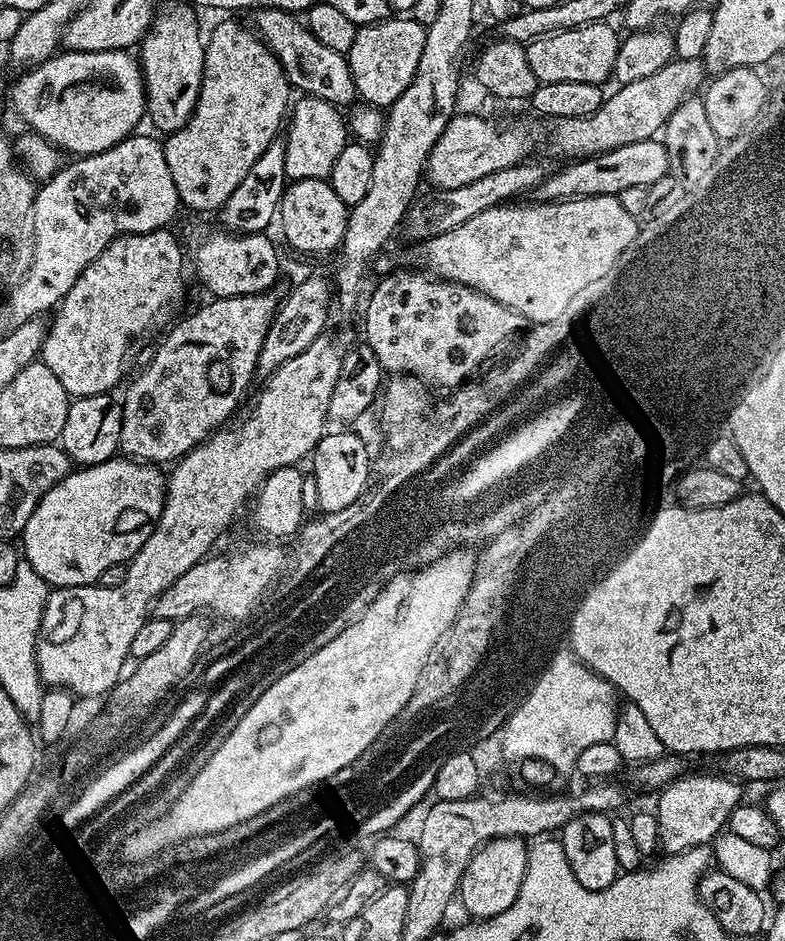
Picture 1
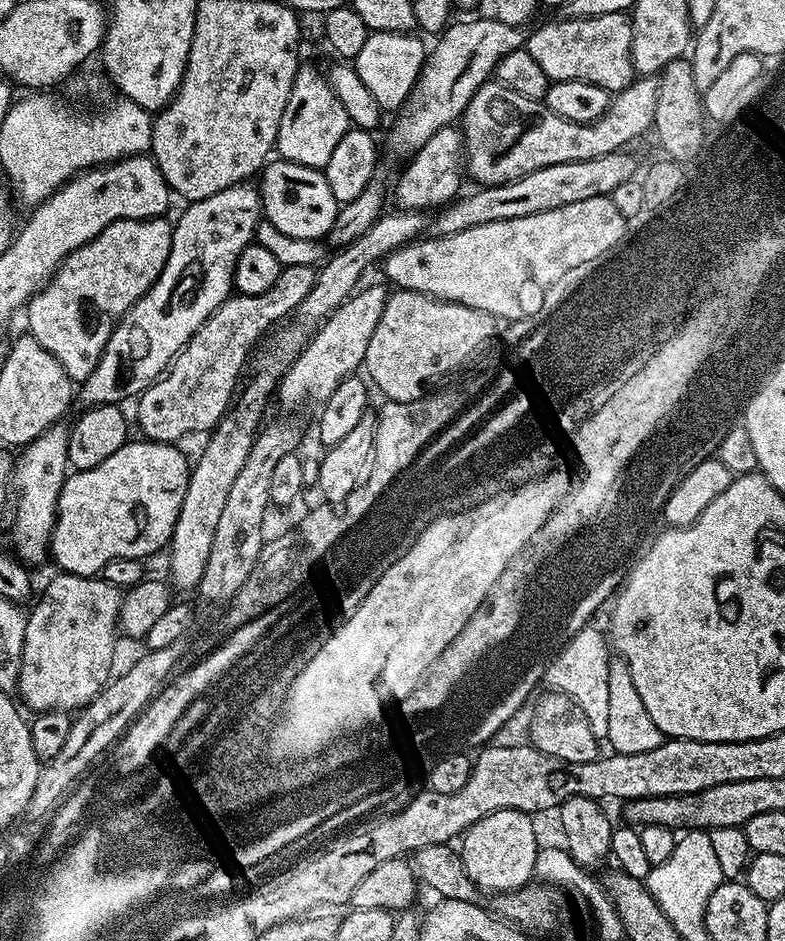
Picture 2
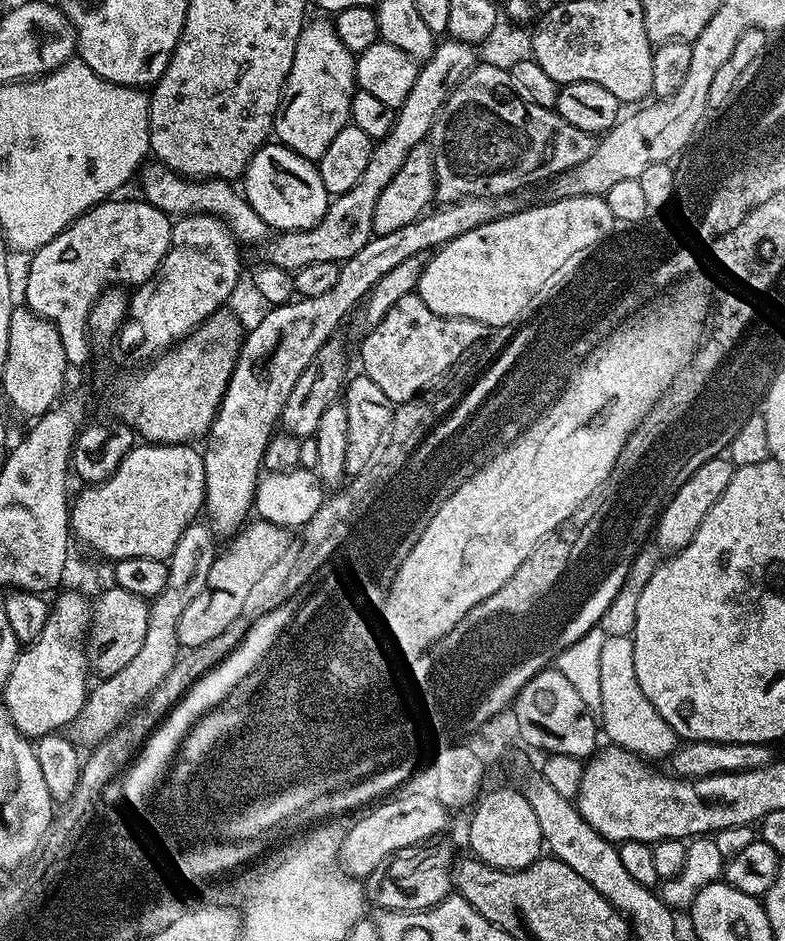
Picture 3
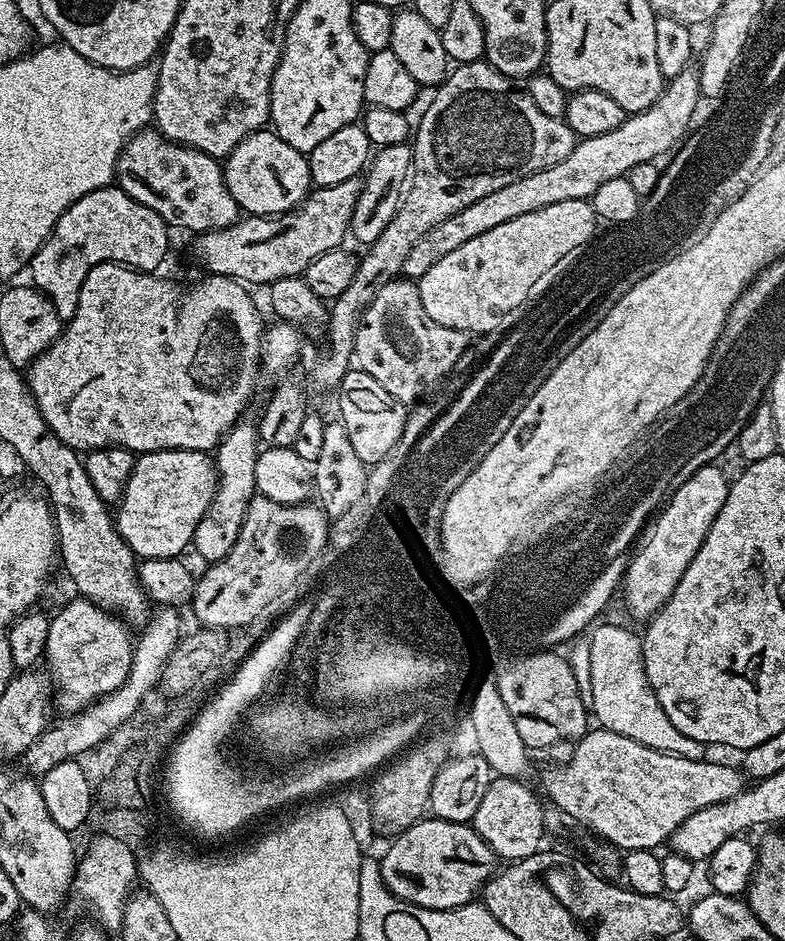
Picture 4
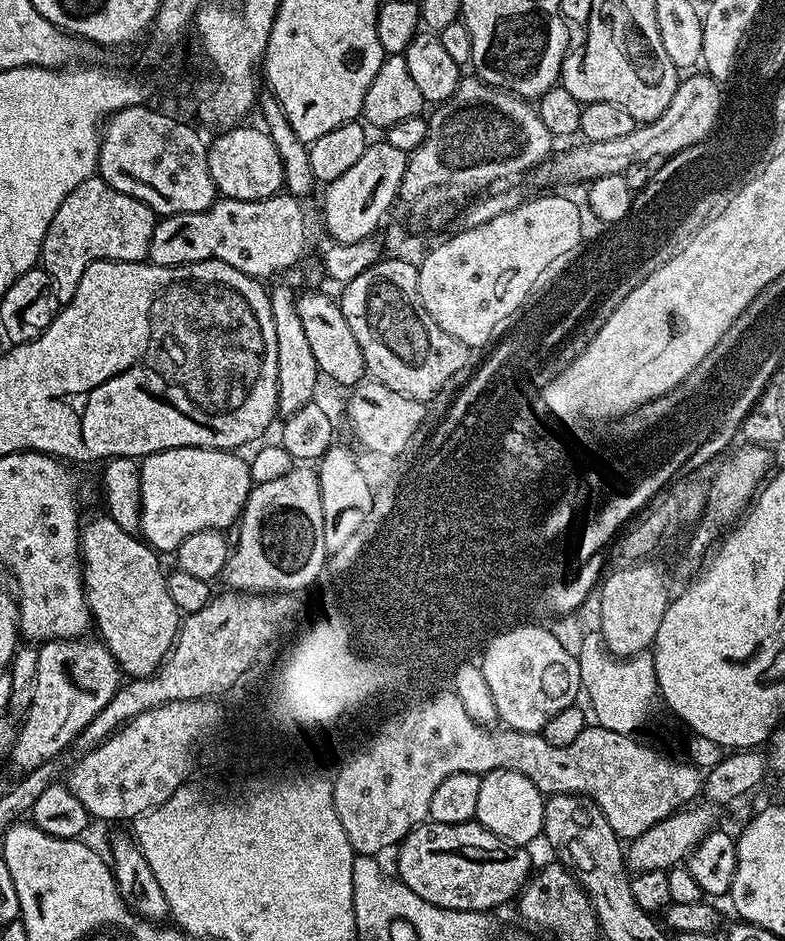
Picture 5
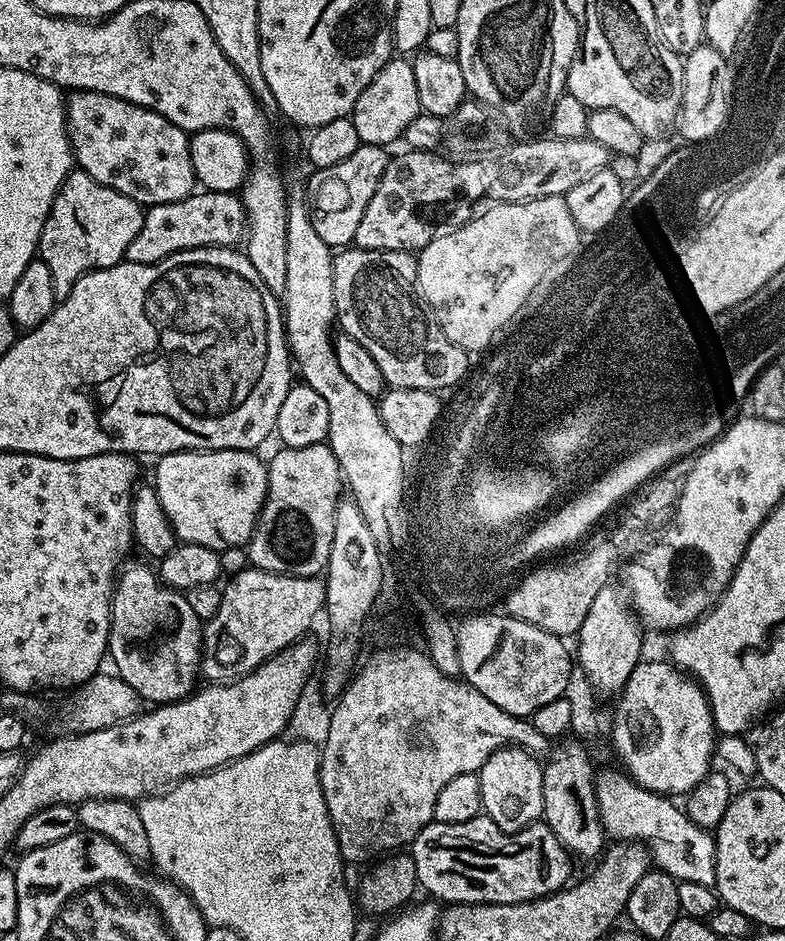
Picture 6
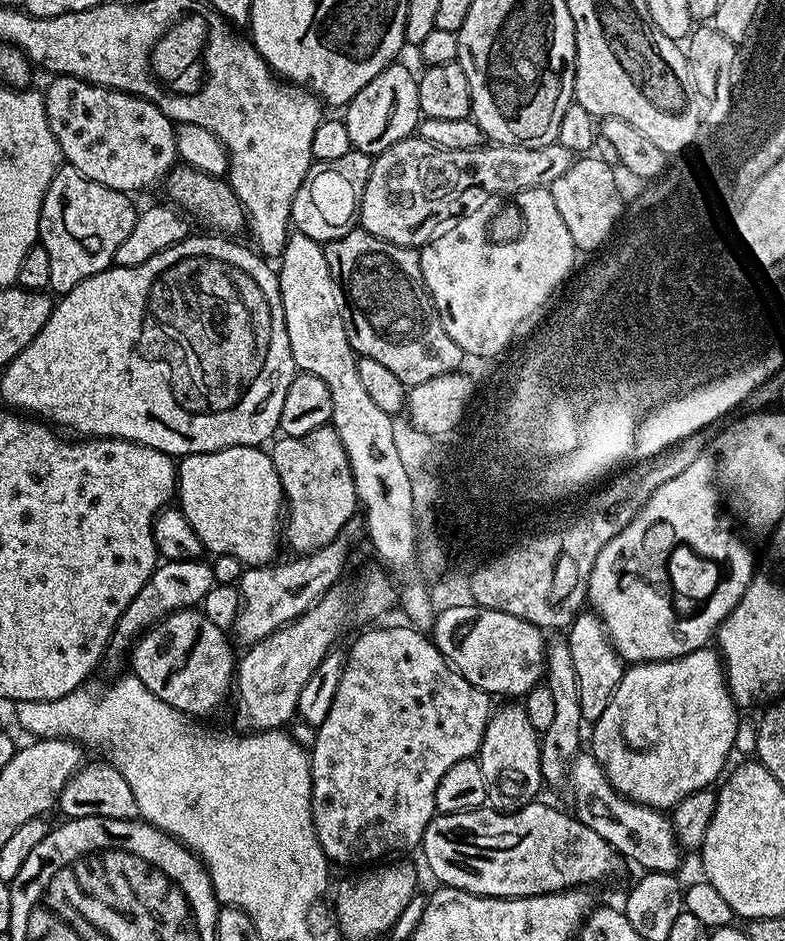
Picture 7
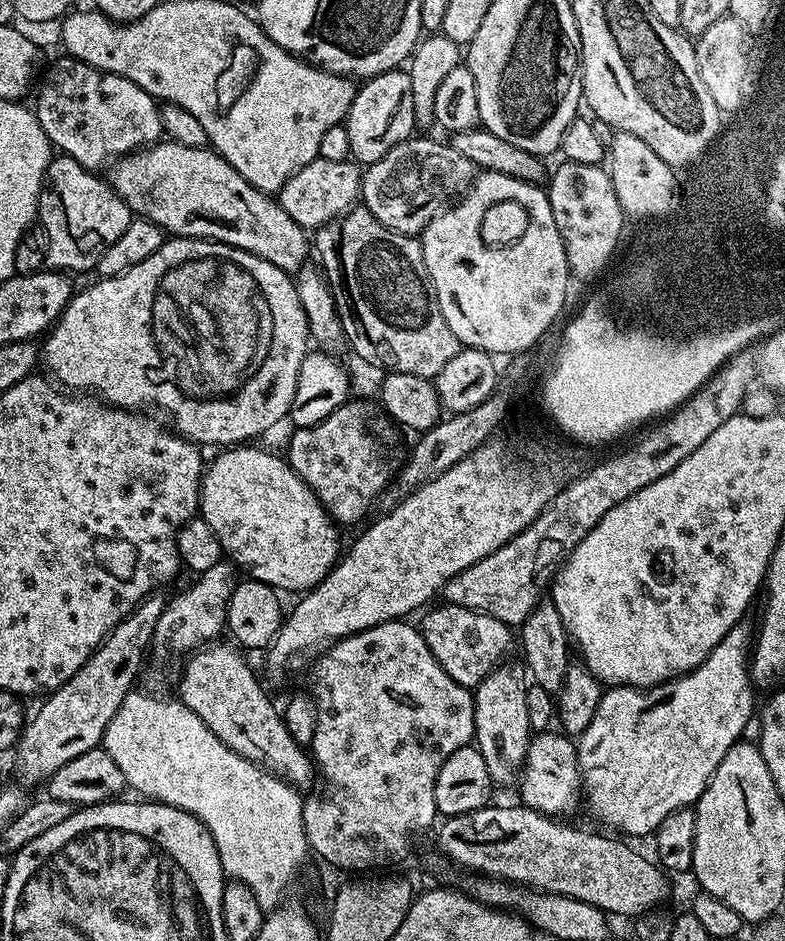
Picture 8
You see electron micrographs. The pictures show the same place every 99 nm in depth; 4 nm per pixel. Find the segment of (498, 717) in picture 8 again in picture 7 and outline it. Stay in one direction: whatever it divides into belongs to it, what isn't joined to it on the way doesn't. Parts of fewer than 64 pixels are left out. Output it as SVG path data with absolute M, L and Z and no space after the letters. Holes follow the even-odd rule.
M504 702L488 719L486 734L478 759L482 766L482 778L486 778L487 803L502 812L517 812L537 799L542 789L540 774L540 737L530 724L523 703Z

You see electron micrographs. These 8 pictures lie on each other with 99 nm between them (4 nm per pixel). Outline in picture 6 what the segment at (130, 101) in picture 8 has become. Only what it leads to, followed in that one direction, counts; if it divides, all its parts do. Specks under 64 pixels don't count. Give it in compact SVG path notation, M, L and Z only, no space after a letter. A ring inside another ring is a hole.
M73 91L66 100L68 140L79 171L126 194L141 206L178 202L197 187L190 166L189 133L149 108L101 92Z

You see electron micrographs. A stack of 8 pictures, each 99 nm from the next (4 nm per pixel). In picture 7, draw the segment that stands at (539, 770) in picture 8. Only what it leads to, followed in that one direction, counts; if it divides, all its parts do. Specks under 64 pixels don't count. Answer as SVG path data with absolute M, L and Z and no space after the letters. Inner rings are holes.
M581 750L576 753L568 769L567 783L572 784L572 792L576 795L576 819L590 826L594 834L606 838L608 845L625 861L633 860L644 872L677 871L682 849L676 842L671 819L661 809L628 800L618 790L614 790L591 751Z

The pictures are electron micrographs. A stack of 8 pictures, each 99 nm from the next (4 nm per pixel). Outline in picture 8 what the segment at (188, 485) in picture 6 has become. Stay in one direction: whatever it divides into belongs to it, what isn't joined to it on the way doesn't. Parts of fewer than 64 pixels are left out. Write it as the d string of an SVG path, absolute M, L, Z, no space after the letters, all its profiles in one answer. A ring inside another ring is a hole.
M232 446L224 452L216 461L209 463L205 467L204 474L200 478L200 507L198 509L199 519L206 522L206 526L210 526L210 530L214 530L214 534L218 534L218 542L222 546L224 556L227 557L237 569L247 574L251 579L269 584L271 588L284 592L296 592L295 594L303 594L310 588L316 588L330 574L330 570L336 565L336 561L342 555L342 544L340 548L340 532L335 520L328 515L328 512L320 505L318 499L313 493L308 483L301 478L297 472L288 465L287 459L283 455L275 456L272 452L267 452L264 448L252 448L256 446Z

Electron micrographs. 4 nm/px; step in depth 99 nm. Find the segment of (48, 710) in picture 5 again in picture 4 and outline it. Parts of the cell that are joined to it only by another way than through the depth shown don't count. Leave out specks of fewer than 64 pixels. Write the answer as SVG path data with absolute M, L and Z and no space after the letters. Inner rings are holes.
M75 598L57 616L49 619L50 634L46 638L46 668L54 681L54 704L57 709L61 708L64 714L75 714L89 704L102 697L110 695L130 674L132 665L132 653L134 651L133 637L128 637L129 625L125 624L119 616L100 607L93 600Z

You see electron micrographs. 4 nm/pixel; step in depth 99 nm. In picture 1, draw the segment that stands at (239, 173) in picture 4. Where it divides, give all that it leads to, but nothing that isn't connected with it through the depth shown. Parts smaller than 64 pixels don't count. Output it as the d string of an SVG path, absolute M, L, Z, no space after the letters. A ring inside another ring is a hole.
M293 180L287 185L280 199L278 213L278 228L284 231L284 240L296 252L305 252L308 256L324 256L327 252L335 253L344 242L346 226L348 225L349 205L334 194L332 185L327 180Z

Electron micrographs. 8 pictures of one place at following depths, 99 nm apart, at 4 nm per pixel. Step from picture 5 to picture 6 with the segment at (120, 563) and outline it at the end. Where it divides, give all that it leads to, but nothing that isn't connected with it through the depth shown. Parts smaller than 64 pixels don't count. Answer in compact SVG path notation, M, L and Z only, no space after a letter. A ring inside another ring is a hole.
M128 562L121 567L116 588L112 592L112 617L108 631L107 655L116 663L115 675L121 676L138 695L141 701L159 706L171 704L174 700L183 700L193 691L198 665L201 659L202 621L190 607L187 595L183 591L168 587L155 571L144 564Z

